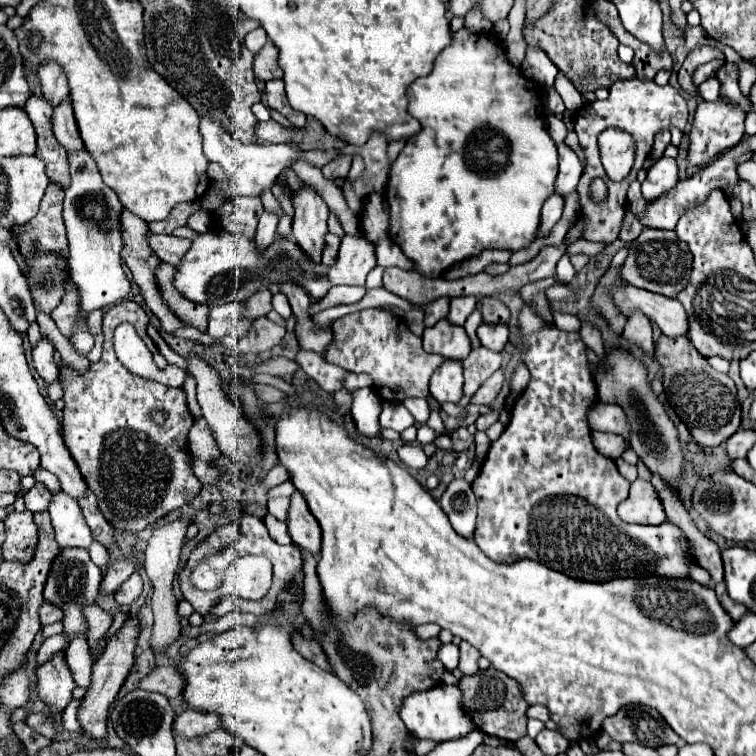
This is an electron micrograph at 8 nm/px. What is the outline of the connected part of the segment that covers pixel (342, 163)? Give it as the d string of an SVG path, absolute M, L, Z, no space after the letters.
M338 154L330 164L326 164L326 166L322 168L322 174L324 174L328 180L346 178L346 176L348 176L348 170L350 170L350 164L352 164L352 156Z

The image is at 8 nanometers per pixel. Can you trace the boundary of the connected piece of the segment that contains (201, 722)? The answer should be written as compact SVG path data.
M184 710L180 716L176 716L176 722L174 722L176 734L188 740L198 740L218 728L220 728L218 716L210 716L196 710Z

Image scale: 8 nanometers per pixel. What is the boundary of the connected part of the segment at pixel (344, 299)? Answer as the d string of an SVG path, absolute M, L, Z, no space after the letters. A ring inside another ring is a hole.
M360 286L360 288L332 288L332 292L328 292L328 296L324 296L324 300L320 300L316 304L316 312L318 310L324 310L324 308L330 308L330 306L338 306L338 304L352 304L352 302L358 302L364 298L366 294L366 286Z

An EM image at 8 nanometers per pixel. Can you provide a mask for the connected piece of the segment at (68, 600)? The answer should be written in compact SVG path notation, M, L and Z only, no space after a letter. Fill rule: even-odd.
M62 548L60 554L52 560L52 566L44 584L44 600L50 604L56 604L64 612L62 624L64 624L64 634L68 644L76 636L88 638L88 622L84 616L84 608L96 604L100 580L102 580L102 570L92 562L86 548Z

